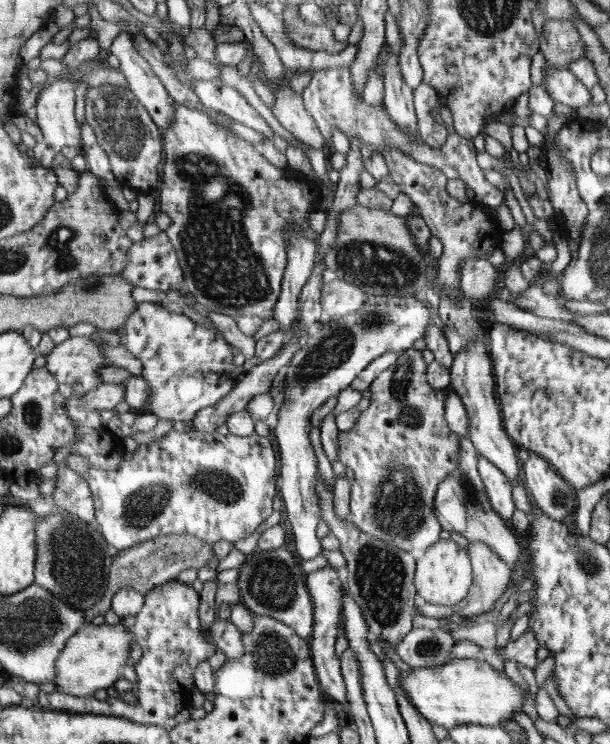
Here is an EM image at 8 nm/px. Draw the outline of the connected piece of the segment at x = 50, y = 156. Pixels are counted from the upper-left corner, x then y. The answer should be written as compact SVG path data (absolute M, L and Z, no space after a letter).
M58 79L42 89L35 104L36 122L41 128L44 139L37 141L32 149L36 163L51 168L52 162L62 148L80 147L80 128L76 119L76 100L73 84L68 79Z

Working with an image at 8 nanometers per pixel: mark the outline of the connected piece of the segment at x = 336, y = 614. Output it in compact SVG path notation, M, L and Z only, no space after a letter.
M327 565L306 575L305 583L313 600L313 626L312 636L312 658L315 659L316 670L319 671L320 682L326 693L333 700L338 701L344 707L344 711L349 714L349 704L347 704L347 685L343 678L341 662L334 652L334 642L340 632L340 616L342 616L342 580L338 578L338 572Z

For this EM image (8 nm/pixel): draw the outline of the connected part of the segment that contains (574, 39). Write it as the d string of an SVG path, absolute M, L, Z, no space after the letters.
M546 21L540 36L540 51L549 68L568 69L572 62L584 57L584 44L572 21Z

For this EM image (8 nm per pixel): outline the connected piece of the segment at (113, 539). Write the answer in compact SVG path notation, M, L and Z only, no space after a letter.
M173 428L162 436L162 438L153 441L150 444L139 444L135 452L132 453L132 458L126 461L123 460L122 464L118 465L115 470L100 472L96 467L88 467L86 458L82 458L80 454L72 454L67 458L68 467L70 467L75 473L80 473L80 476L90 483L91 494L94 496L95 506L95 519L98 522L98 527L104 539L107 541L110 548L114 549L114 552L120 552L119 550L126 550L132 548L132 546L138 546L146 540L152 540L154 538L169 536L172 534L186 534L192 537L198 537L206 545L213 546L219 541L229 541L235 543L239 540L245 539L254 534L258 530L258 526L272 514L272 500L276 496L276 454L274 454L274 448L272 448L272 442L268 440L268 437L262 438L257 433L250 436L233 435L228 433L222 435L218 431L213 433L202 432L198 429L190 429L186 432L178 432Z

